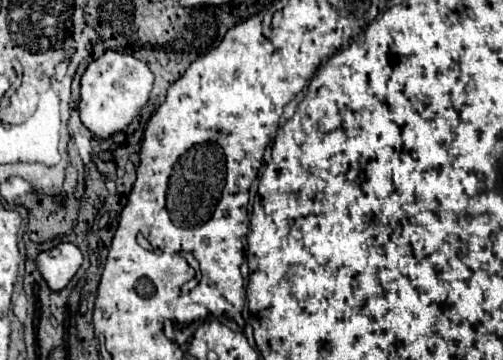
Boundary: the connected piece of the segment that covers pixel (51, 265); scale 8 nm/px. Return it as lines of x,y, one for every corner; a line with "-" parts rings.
61,242
55,248
37,256
37,268
51,290
61,290
69,284
83,262
81,250
71,242

